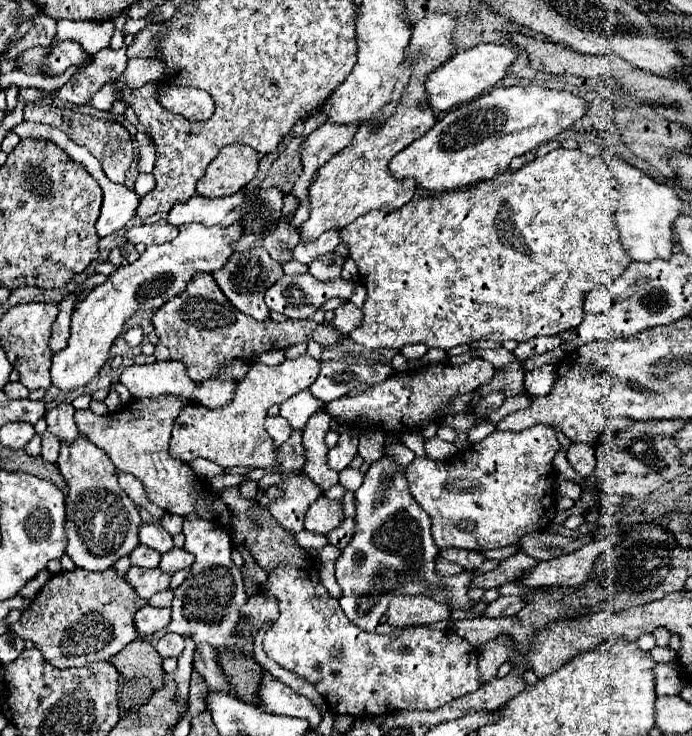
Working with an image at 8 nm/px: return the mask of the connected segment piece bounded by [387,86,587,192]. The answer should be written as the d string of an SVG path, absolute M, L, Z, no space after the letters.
M499 86L491 92L449 110L429 132L411 142L391 162L389 172L399 178L413 178L429 192L459 190L499 174L501 164L523 156L555 134L565 130L587 110L587 102L571 92L545 90L539 86Z

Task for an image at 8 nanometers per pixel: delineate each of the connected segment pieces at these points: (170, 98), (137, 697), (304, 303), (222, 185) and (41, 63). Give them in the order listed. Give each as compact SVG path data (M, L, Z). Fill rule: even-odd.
M163 88L159 100L167 110L181 114L189 120L207 120L215 110L211 96L197 88Z
M133 640L119 654L109 660L119 670L119 706L123 712L131 712L133 706L141 706L155 690L165 684L165 672L161 668L163 658L159 652L141 640Z
M293 274L279 278L267 290L265 302L269 310L281 312L293 320L301 320L311 318L325 300L333 296L349 300L353 292L355 282L347 282L343 278L337 278L333 282L319 282L309 274Z
M231 144L221 148L215 160L207 166L207 172L197 182L197 194L205 198L219 198L241 190L255 178L259 154L249 146Z
M61 40L49 48L34 47L21 52L15 62L27 74L61 76L67 68L79 66L89 58L85 48L75 40Z

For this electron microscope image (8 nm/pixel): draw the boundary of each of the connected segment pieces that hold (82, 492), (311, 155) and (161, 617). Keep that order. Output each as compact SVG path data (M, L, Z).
M79 436L71 446L61 444L57 466L59 466L61 474L63 474L63 478L67 480L67 498L65 498L67 548L65 548L65 552L83 570L93 570L93 572L107 570L121 556L131 554L131 550L135 546L139 546L137 530L139 530L139 524L141 524L141 516L139 516L133 500L121 490L121 486L117 482L117 468L113 466L109 456L105 452L101 452L95 444L85 440L83 436Z
M323 124L303 140L299 148L303 170L292 190L292 194L300 200L301 205L289 220L291 225L299 226L309 217L308 189L317 174L317 168L325 164L333 154L343 150L353 140L355 132L357 132L355 124L351 126Z
M147 604L137 612L135 626L137 626L139 634L159 632L169 626L169 616L171 616L171 608L153 608Z

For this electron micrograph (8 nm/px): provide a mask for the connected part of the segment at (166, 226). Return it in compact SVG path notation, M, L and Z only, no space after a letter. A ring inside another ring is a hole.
M159 220L155 224L139 224L127 230L127 240L131 244L163 244L177 236L177 226L171 226L167 220Z

